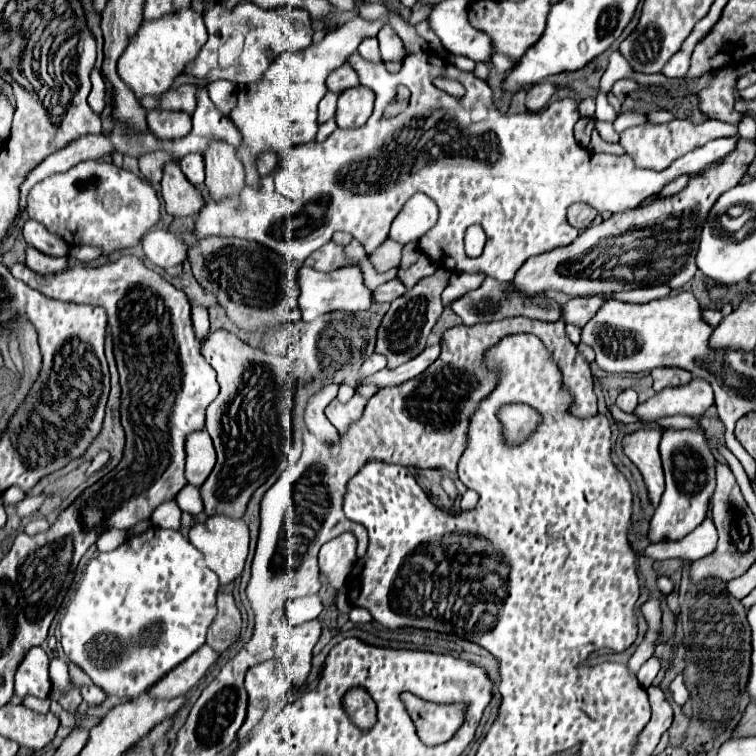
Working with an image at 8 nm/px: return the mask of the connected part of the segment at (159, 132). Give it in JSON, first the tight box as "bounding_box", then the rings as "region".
{"bounding_box":[147,110,191,140],"region":[[[151,110],[147,114],[147,126],[159,140],[177,140],[191,132],[191,116],[165,110]]]}

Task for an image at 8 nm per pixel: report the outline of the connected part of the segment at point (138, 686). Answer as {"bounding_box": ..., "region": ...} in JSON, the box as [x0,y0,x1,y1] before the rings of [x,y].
{"bounding_box":[61,526,217,698],"region":[[[151,526],[143,534],[131,536],[113,552],[99,554],[89,562],[61,620],[63,652],[105,694],[137,698],[205,644],[205,632],[217,614],[217,588],[215,572],[205,566],[203,554],[189,540],[177,530]]]}

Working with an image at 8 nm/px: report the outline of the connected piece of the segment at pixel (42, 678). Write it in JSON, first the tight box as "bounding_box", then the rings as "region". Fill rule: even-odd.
{"bounding_box":[15,648,51,698],"region":[[[31,648],[21,662],[17,676],[15,676],[15,694],[25,696],[37,696],[47,698],[51,690],[49,680],[49,656],[43,648]]]}

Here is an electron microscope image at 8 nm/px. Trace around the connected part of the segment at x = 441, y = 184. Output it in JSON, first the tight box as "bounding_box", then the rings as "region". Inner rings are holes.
{"bounding_box":[193,52,741,282],"region":[[[357,52],[347,58],[349,66],[359,74],[359,84],[367,86],[375,92],[375,110],[365,126],[351,130],[335,130],[325,142],[309,142],[285,152],[283,164],[287,168],[289,180],[295,180],[295,190],[291,194],[281,194],[275,186],[275,180],[263,180],[257,186],[245,186],[236,197],[225,198],[221,202],[209,200],[195,220],[193,234],[201,240],[207,236],[233,236],[251,242],[259,242],[277,254],[281,254],[287,262],[303,264],[305,258],[331,240],[331,234],[337,230],[349,232],[355,240],[363,244],[367,256],[373,254],[387,238],[389,226],[395,216],[401,212],[403,204],[417,192],[427,194],[439,208],[437,224],[419,240],[419,248],[427,254],[437,266],[443,266],[453,272],[469,272],[469,274],[485,274],[499,282],[513,282],[517,270],[525,264],[529,256],[549,252],[557,246],[567,246],[579,235],[579,231],[567,222],[567,208],[573,202],[585,202],[599,212],[625,212],[637,208],[645,198],[659,192],[665,184],[675,180],[681,174],[693,176],[703,172],[707,166],[723,160],[741,138],[739,134],[729,138],[717,138],[707,142],[705,146],[677,158],[669,168],[655,172],[643,170],[633,164],[633,160],[625,156],[613,154],[591,154],[573,138],[573,126],[579,118],[593,118],[595,100],[585,98],[577,102],[571,98],[551,102],[539,114],[517,114],[517,116],[501,116],[497,108],[491,108],[491,118],[487,122],[471,122],[471,98],[469,94],[461,100],[445,96],[445,92],[433,86],[437,76],[453,76],[459,80],[465,90],[467,84],[481,86],[485,84],[475,74],[461,72],[447,60],[431,54],[419,52],[409,54],[403,60],[399,74],[389,74],[385,64],[371,64],[363,60]],[[397,84],[407,86],[411,92],[409,104],[405,112],[397,114],[391,120],[383,120],[383,108],[393,102]],[[479,224],[487,234],[485,250],[479,258],[467,258],[463,250],[463,234],[467,226]]]}

